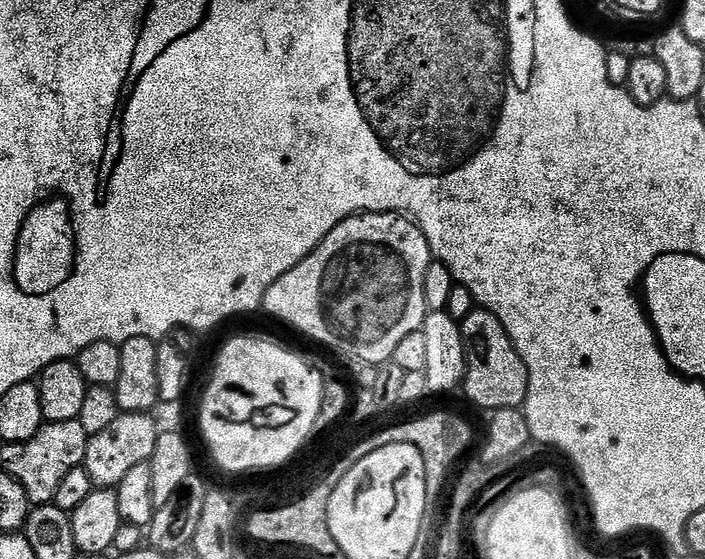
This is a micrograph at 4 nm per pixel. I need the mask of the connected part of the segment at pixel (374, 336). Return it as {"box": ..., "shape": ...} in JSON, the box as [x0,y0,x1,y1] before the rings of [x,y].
{"box":[262,212,434,366],"shape":[[[366,212],[359,216],[351,216],[349,220],[343,220],[341,224],[334,226],[334,230],[326,234],[324,241],[305,260],[298,262],[294,270],[282,274],[282,278],[278,278],[278,282],[274,282],[270,290],[266,290],[262,308],[263,311],[268,311],[274,319],[281,320],[286,327],[293,328],[294,331],[301,332],[304,336],[309,336],[316,344],[325,344],[326,347],[333,348],[334,351],[341,352],[344,356],[349,356],[352,362],[381,366],[391,361],[394,350],[398,348],[398,342],[402,342],[402,338],[407,338],[408,335],[423,329],[424,317],[429,313],[424,287],[427,270],[433,261],[434,257],[428,240],[422,234],[420,227],[409,217],[395,212]]]}

